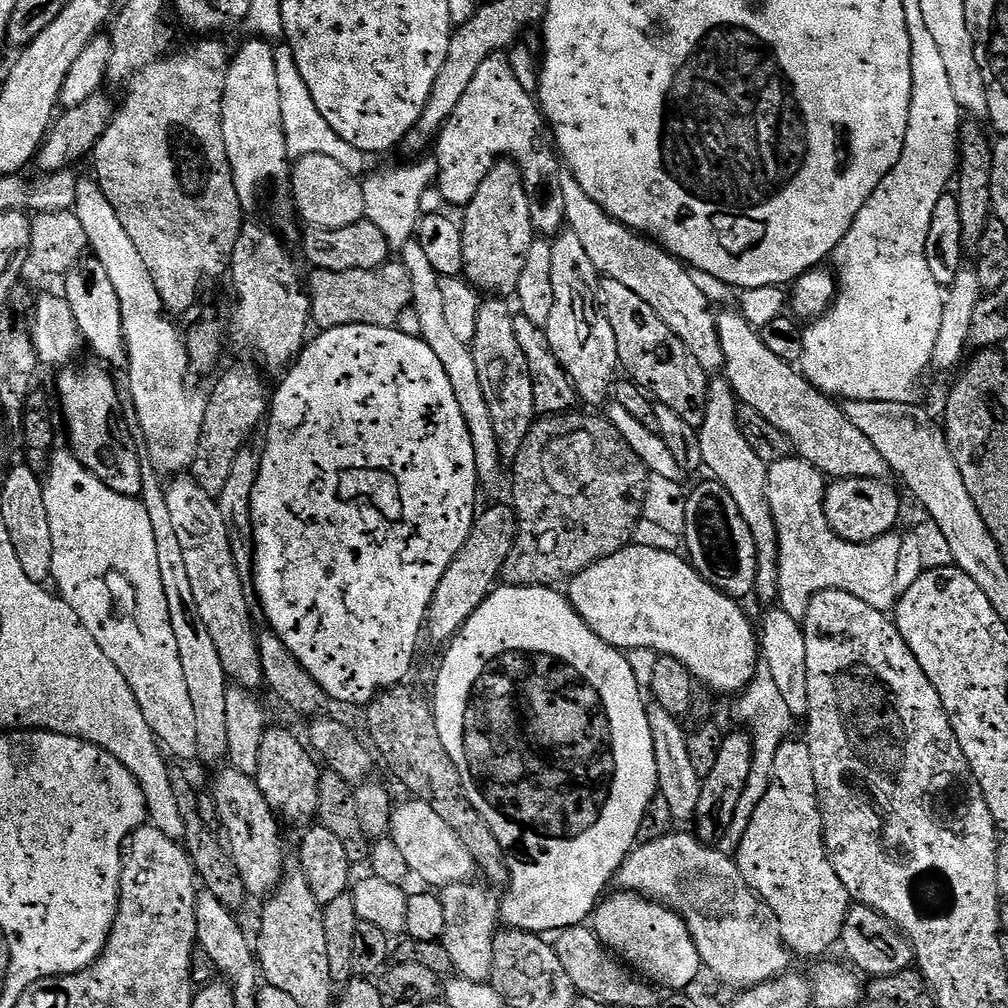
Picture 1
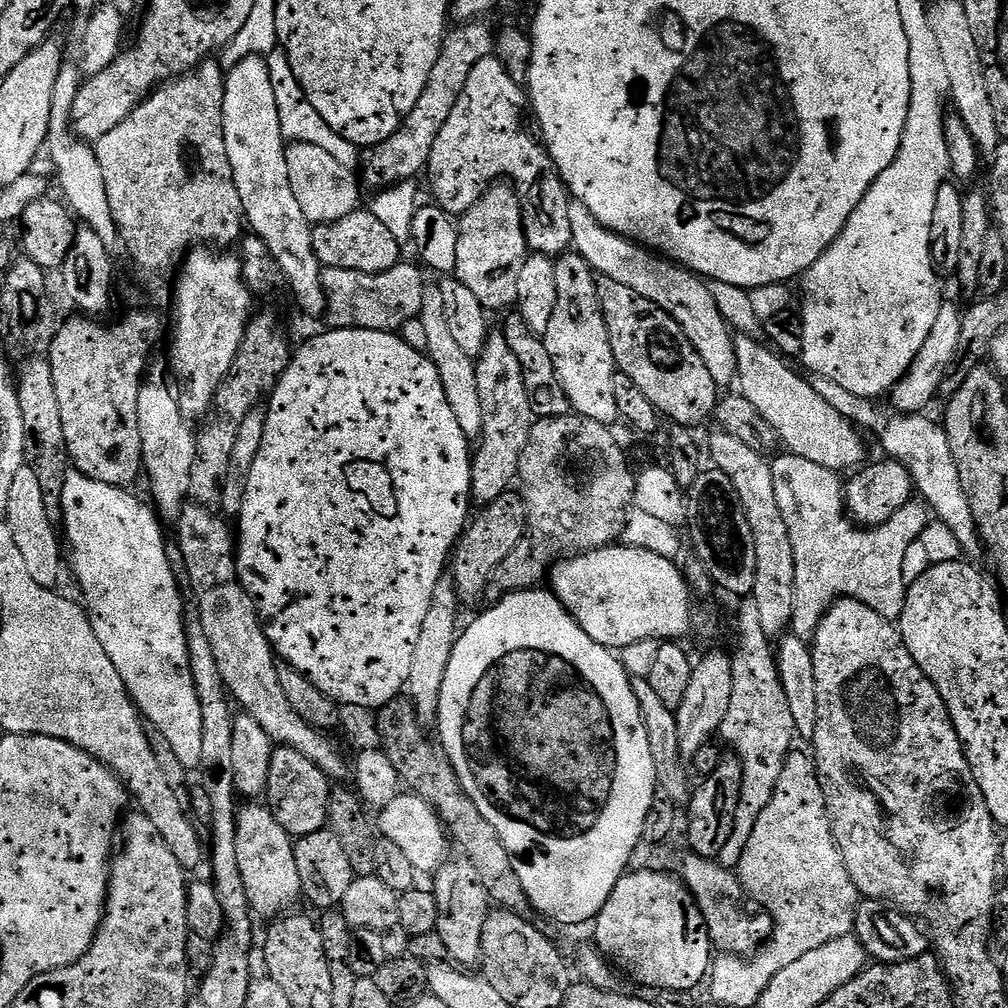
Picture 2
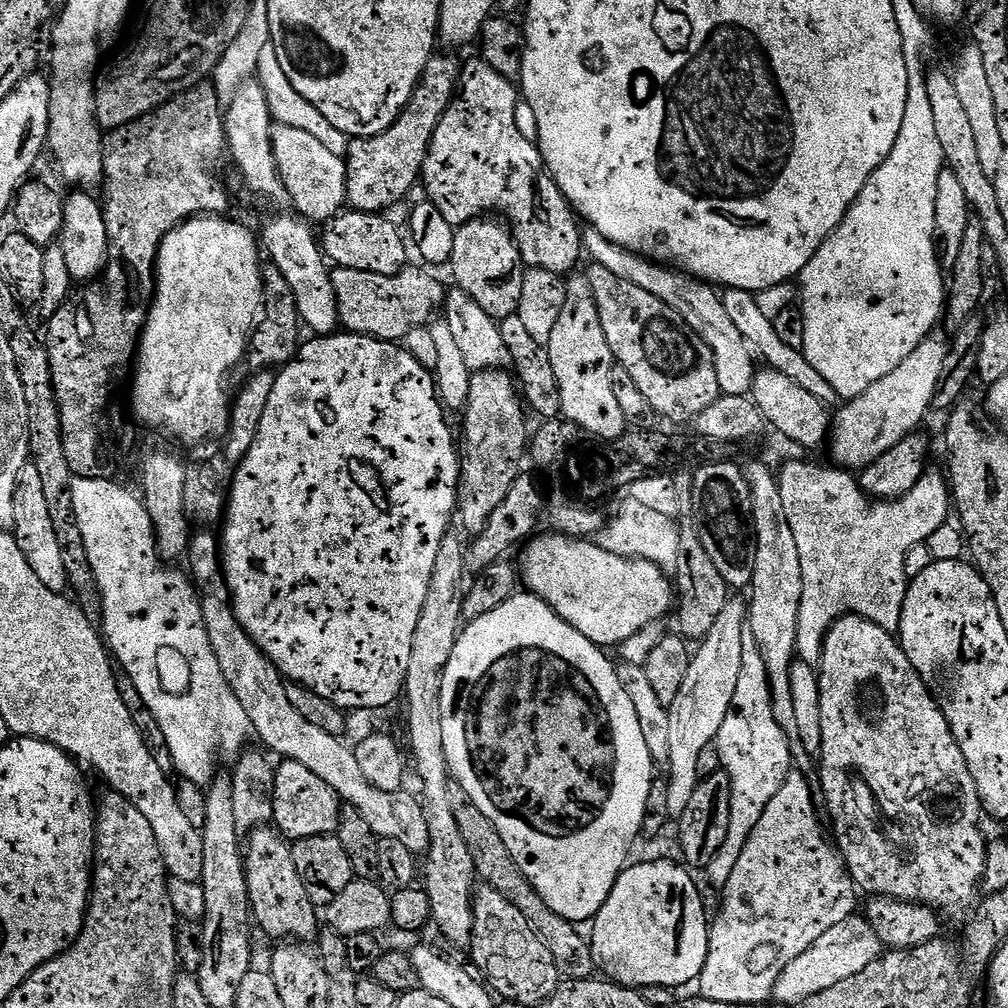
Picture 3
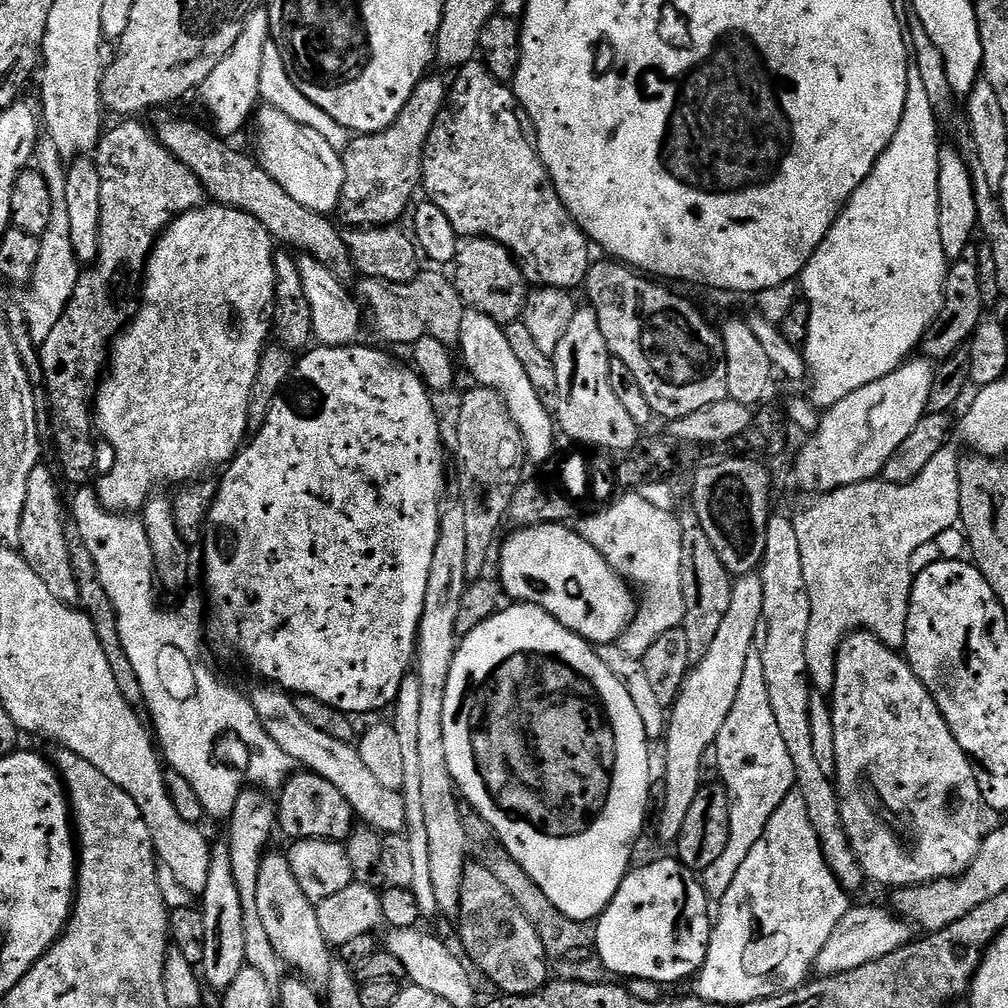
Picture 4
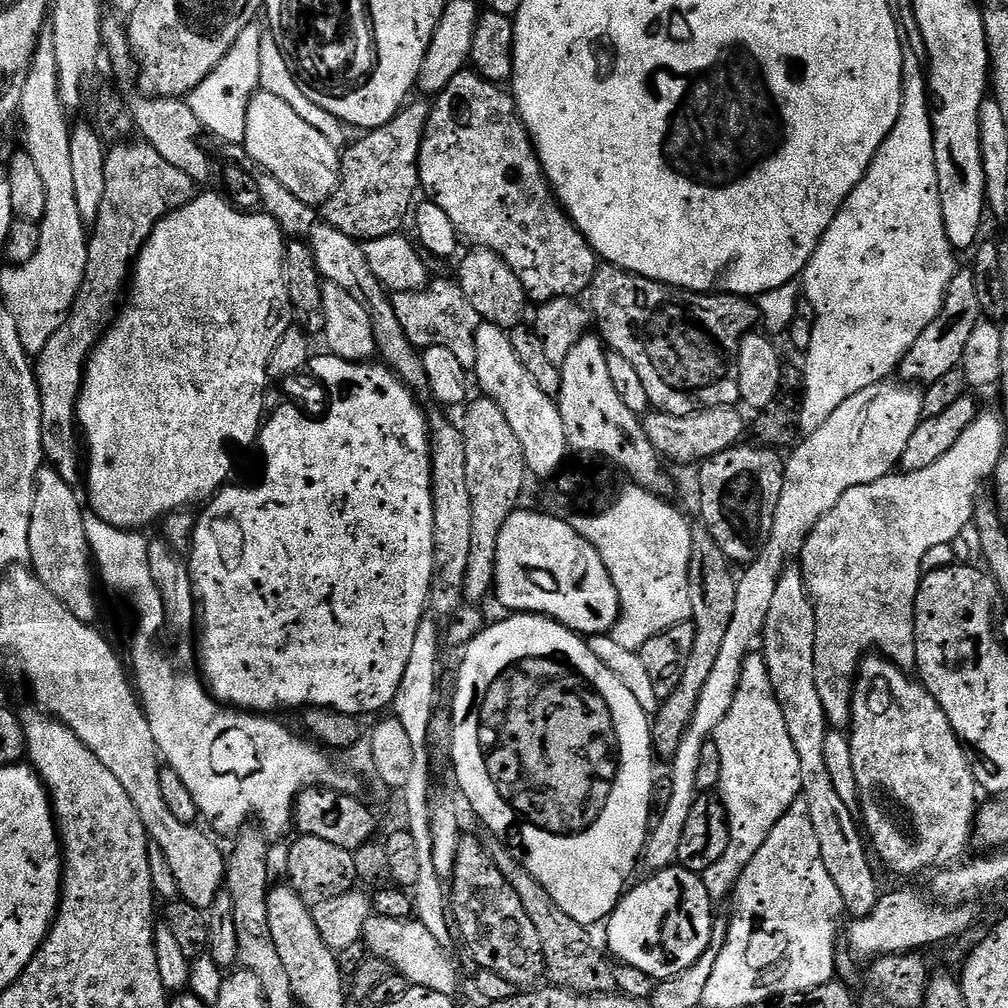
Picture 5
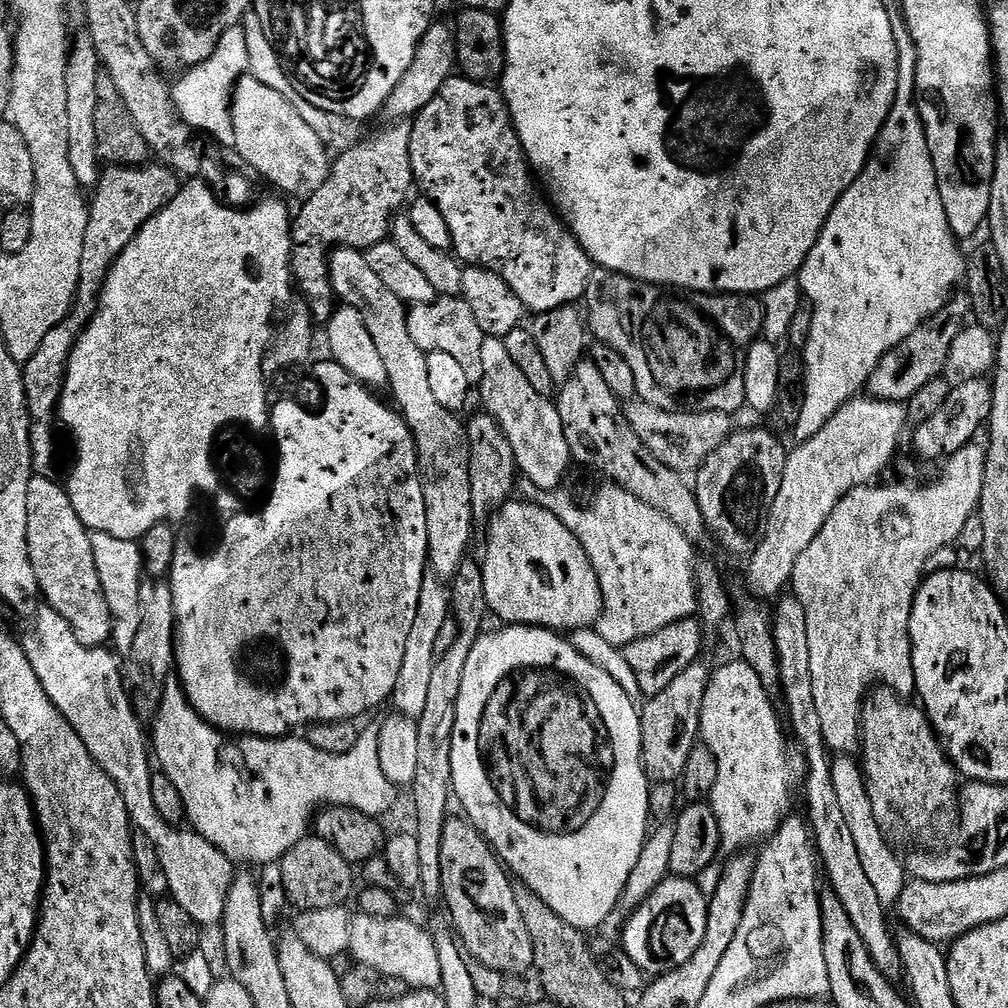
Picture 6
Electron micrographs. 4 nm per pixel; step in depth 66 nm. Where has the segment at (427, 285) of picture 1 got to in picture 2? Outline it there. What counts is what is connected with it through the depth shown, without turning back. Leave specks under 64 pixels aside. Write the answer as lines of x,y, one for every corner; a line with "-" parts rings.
425,287
422,298
422,310
418,319
426,326
427,357
434,362
438,370
438,378
442,378
442,390
446,390
446,402
450,402
450,410
454,410
454,418
458,418
458,426
462,426
462,434
466,434
469,442
479,441
482,434
482,398
478,398
478,378
476,377
476,360
458,346
454,334
450,331
450,322
446,322
446,302
442,302
439,287

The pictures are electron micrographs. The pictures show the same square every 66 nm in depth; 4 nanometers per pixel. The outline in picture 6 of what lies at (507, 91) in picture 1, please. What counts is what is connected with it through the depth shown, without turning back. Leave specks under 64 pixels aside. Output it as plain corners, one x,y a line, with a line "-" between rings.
456,74
445,82
434,98
430,98
428,105
411,121
413,181
424,191
421,193
442,210
442,218
446,218
446,226
450,226
451,251
457,260
499,274
506,286
518,294
529,313
539,314
575,305
575,300
584,300
594,265
568,225
542,195
528,159
524,157
508,105
504,103
503,95
494,89

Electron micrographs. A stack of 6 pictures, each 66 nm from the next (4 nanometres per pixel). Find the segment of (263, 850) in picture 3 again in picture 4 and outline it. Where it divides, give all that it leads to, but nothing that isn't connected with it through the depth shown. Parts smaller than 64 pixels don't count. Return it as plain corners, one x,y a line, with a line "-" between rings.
265,855
258,870
258,914
262,918
262,926
270,938
270,946
274,946
278,958
291,971
292,968
296,971
293,973
299,974
313,985
323,985
330,974
334,956
333,953
328,953
328,939
318,926
316,904
306,898
306,894
302,894
302,888
294,878
294,870
290,870
287,855
272,855

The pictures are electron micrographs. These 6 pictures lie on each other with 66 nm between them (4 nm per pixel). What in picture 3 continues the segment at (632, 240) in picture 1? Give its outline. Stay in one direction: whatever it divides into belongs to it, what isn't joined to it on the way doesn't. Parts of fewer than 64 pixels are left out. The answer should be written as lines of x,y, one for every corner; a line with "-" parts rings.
588,228
583,233
582,248
592,264
606,266
606,270
611,270
618,278
626,278
634,282
634,286
642,286
642,290
654,294
654,298
662,298
662,302
666,302
674,310
678,310
678,314
682,314
684,321
702,337
706,346
710,346
714,354
714,366
718,370
718,386
723,395
748,396
751,393
757,380
757,357
741,331
726,314
721,293
713,285
697,280
695,276
657,264
655,260
645,260
636,252
602,238
602,234
598,234
598,230
593,228

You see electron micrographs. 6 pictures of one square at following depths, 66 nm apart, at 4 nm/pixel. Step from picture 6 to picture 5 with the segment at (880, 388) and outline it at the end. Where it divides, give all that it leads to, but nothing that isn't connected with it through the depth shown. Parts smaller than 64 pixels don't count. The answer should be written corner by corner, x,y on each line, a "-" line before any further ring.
961,267
954,274
946,290
944,305
942,310
938,310
938,318
934,318
934,322
930,322
930,326
922,330
918,342
914,342
914,346
910,346
907,354
900,359
899,379
912,386
919,385
918,382
921,380
921,385
927,386
938,382
938,378
946,378
946,374
957,371
962,362
962,354
966,350
966,341
974,331
974,326
980,324
981,319
974,274
971,267

